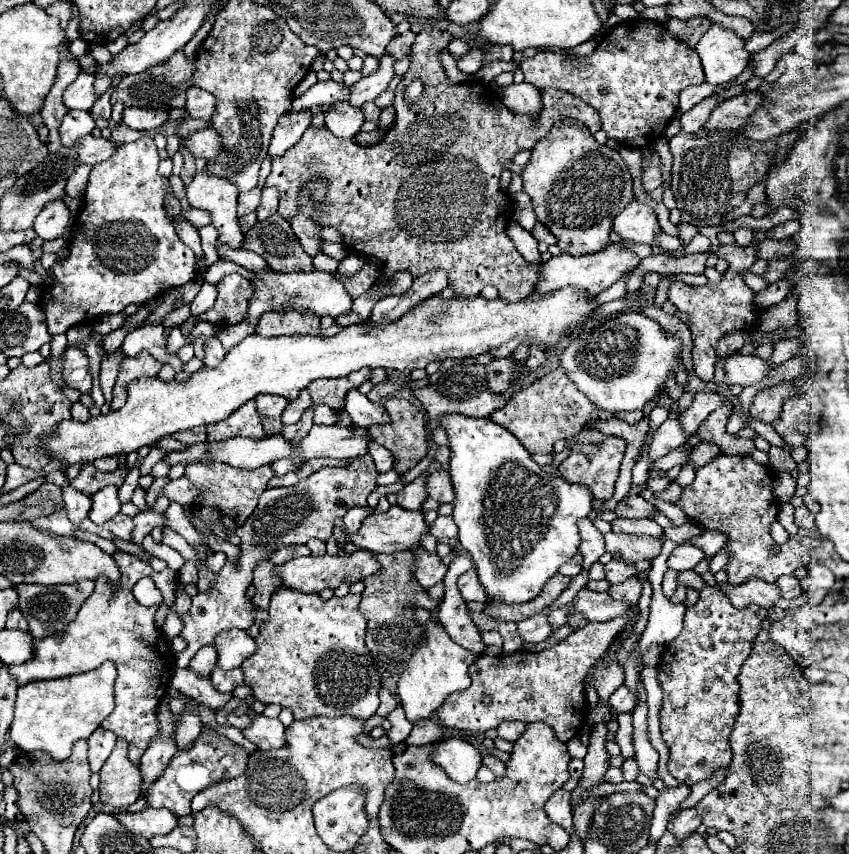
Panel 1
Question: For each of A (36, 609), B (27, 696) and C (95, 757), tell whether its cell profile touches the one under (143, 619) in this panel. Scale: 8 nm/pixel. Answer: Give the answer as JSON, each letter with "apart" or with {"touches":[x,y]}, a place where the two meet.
{"A":{"touches":[72,619]},"B":{"touches":[82,673]},"C":{"touches":[110,730]}}

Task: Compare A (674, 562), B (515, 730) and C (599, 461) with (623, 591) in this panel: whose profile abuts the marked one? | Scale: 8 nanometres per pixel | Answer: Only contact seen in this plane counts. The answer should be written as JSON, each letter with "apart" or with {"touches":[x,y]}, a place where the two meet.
{"A":"apart","B":"apart","C":"apart"}

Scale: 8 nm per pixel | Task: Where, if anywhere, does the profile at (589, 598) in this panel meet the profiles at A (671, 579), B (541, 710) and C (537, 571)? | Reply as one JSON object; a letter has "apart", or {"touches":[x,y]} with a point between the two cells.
{"A":"apart","B":{"touches":[607,620]},"C":"apart"}

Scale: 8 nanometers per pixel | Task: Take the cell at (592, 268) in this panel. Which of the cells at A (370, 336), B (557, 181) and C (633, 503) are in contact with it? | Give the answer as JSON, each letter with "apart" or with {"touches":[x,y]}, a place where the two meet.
{"A":{"touches":[559,290]},"B":{"touches":[586,253]},"C":"apart"}

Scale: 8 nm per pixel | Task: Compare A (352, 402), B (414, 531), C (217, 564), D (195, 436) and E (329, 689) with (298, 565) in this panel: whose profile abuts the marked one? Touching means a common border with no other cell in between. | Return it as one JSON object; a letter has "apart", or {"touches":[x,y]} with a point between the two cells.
{"A":"apart","B":{"touches":[363,549]},"C":"apart","D":"apart","E":{"touches":[299,590]}}

